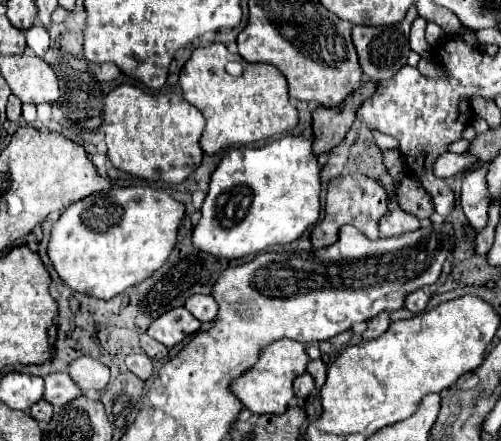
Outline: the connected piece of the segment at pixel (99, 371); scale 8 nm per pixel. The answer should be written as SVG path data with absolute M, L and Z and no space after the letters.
M90 356L76 358L68 366L68 374L74 378L74 382L86 392L90 388L94 390L104 390L108 380L110 380L110 368L102 364L100 360L94 360Z

